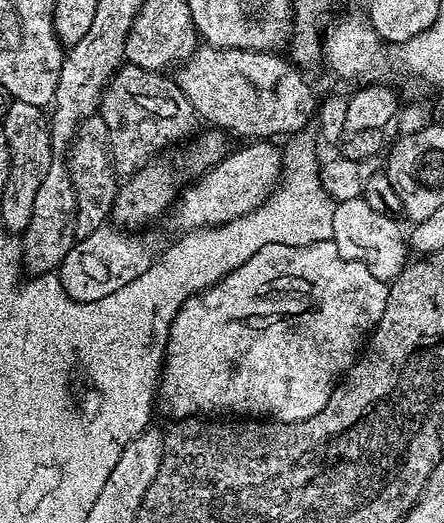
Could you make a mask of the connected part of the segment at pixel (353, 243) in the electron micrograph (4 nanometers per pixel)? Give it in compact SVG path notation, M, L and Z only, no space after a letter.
M363 197L336 202L332 241L344 258L366 264L366 268L370 268L370 272L378 276L378 280L391 283L393 278L403 272L410 258L410 246L406 241L405 231L404 234L400 231L400 224L395 218L374 212L374 208L370 208Z

